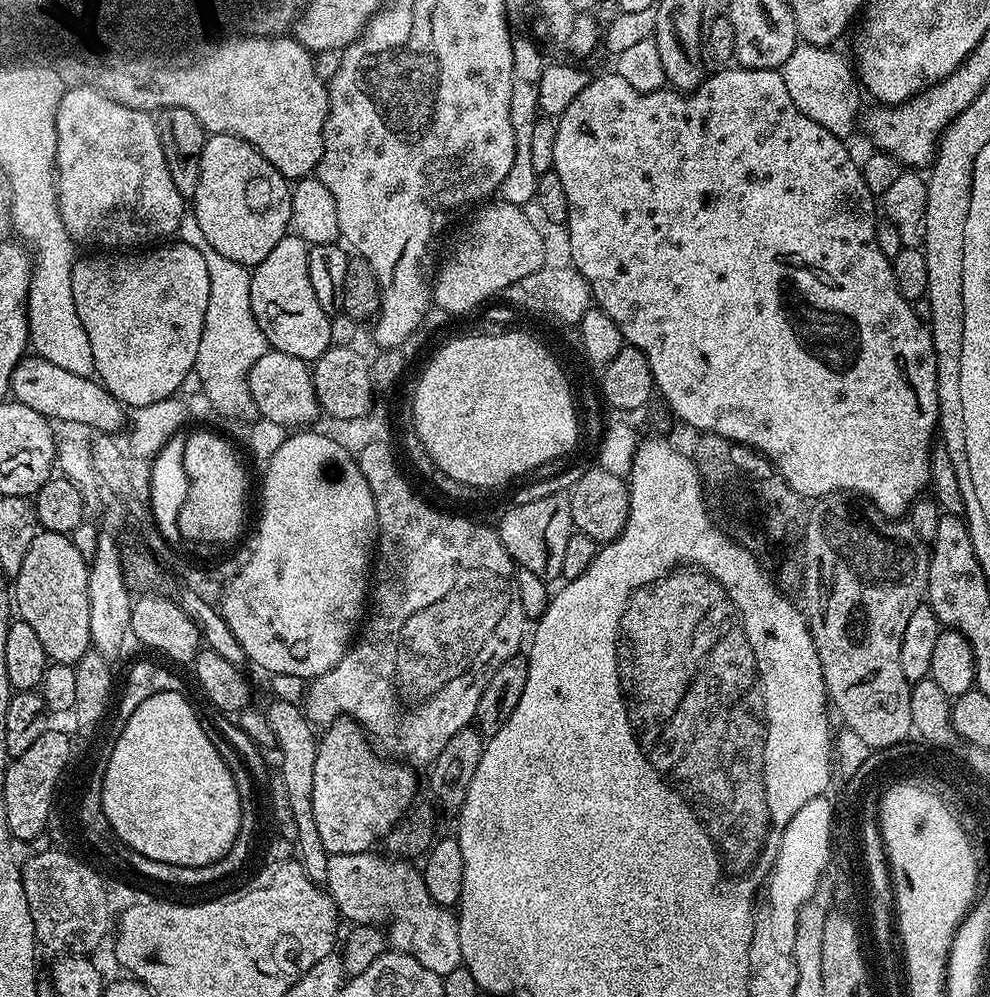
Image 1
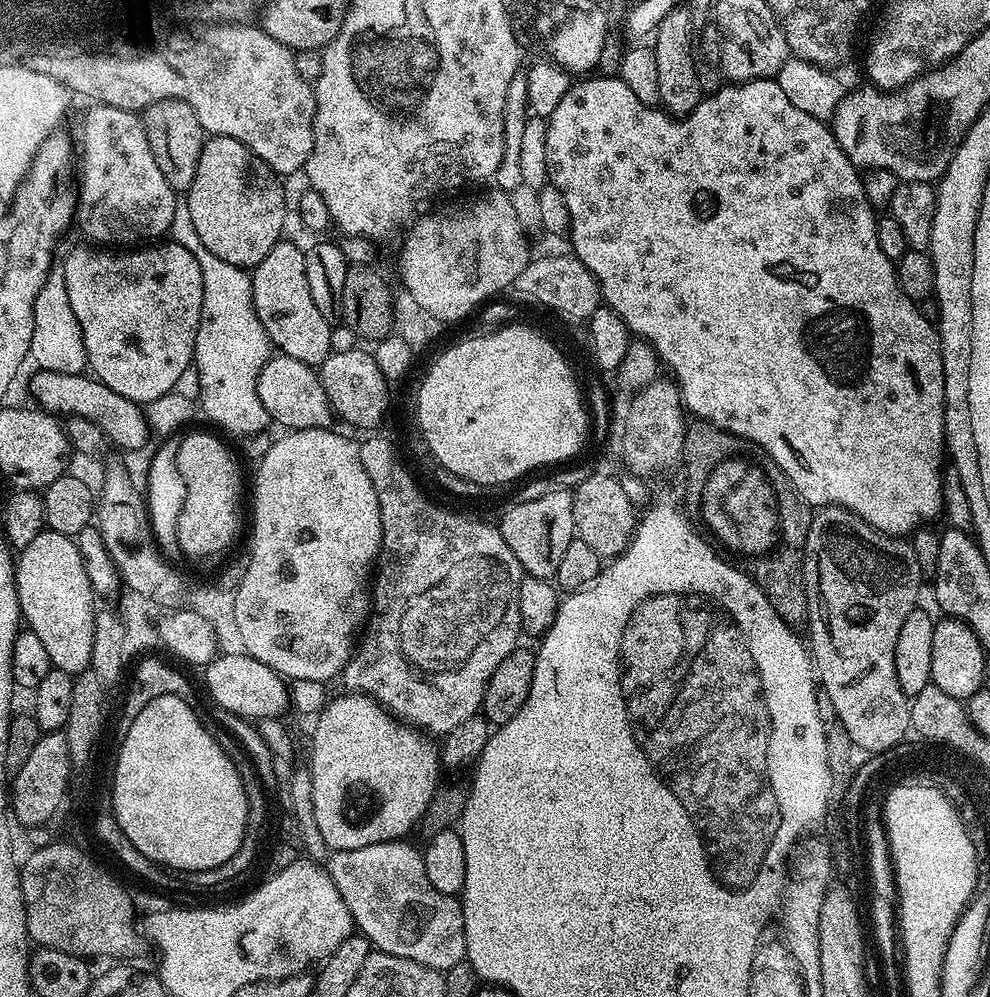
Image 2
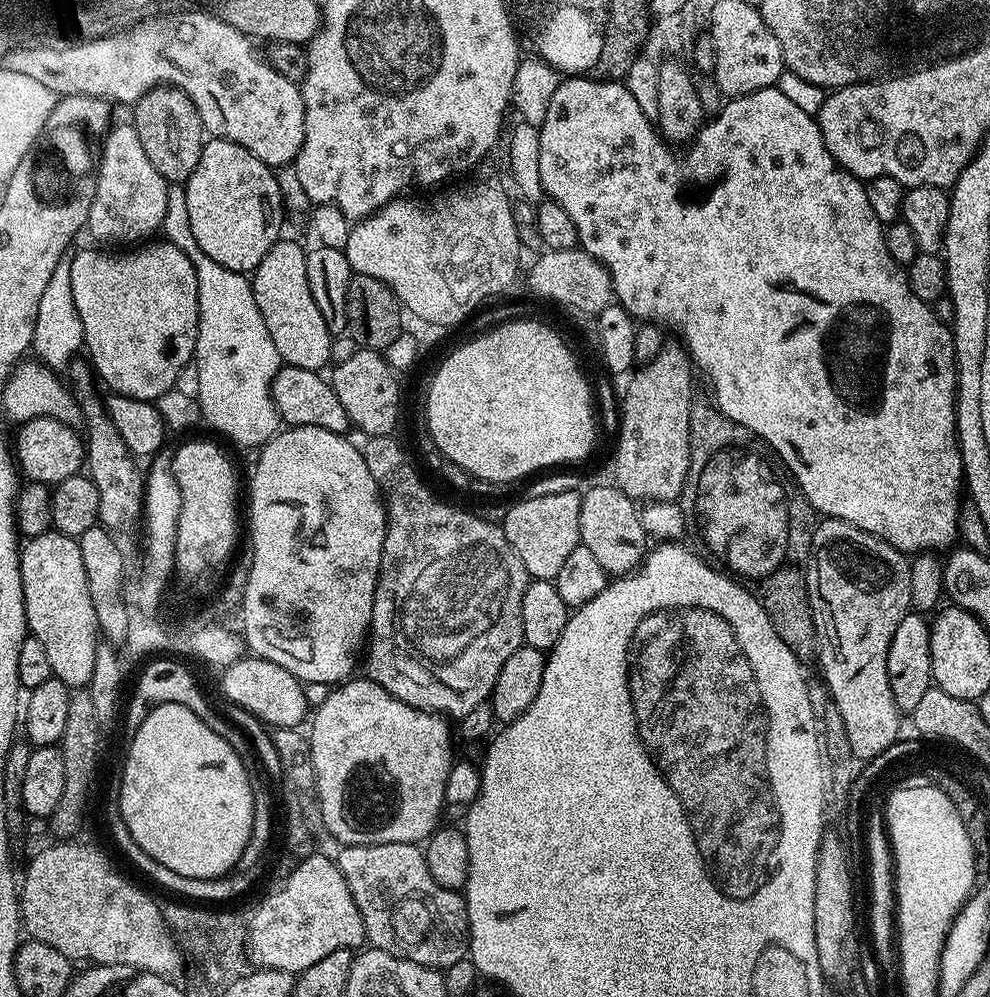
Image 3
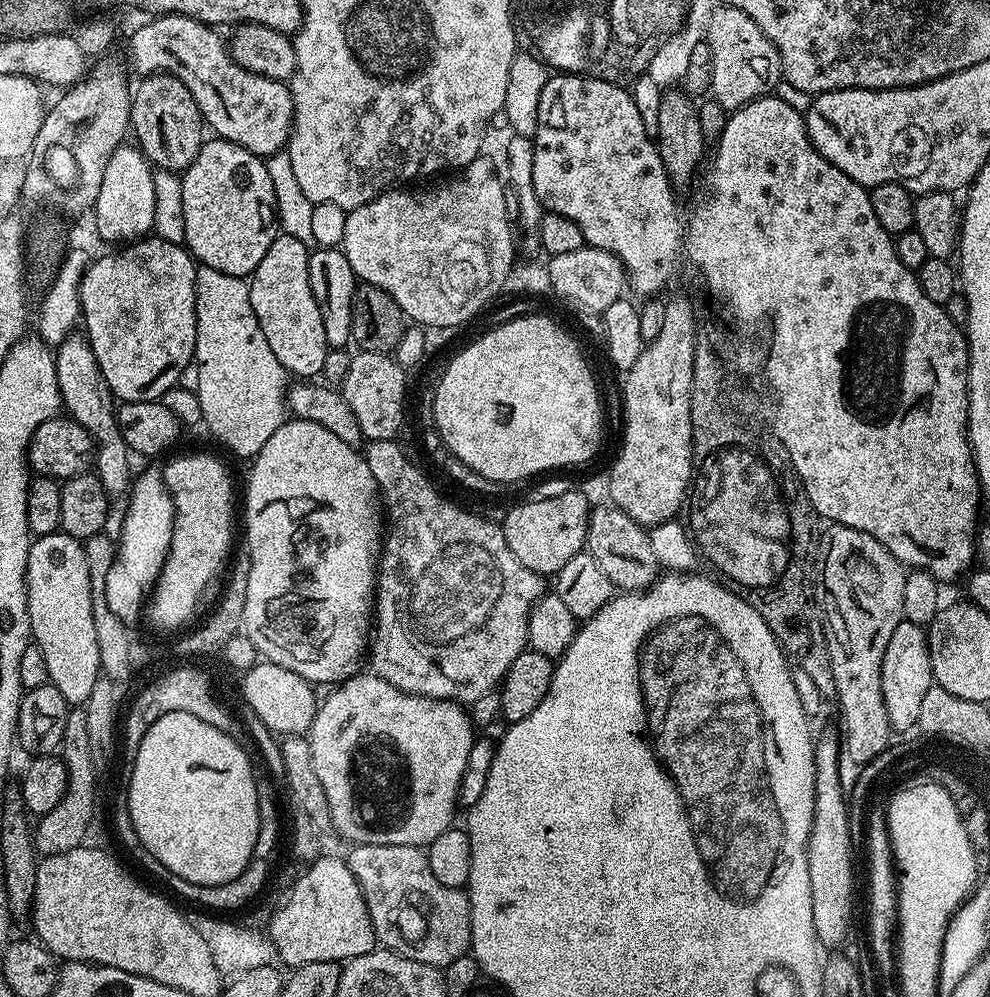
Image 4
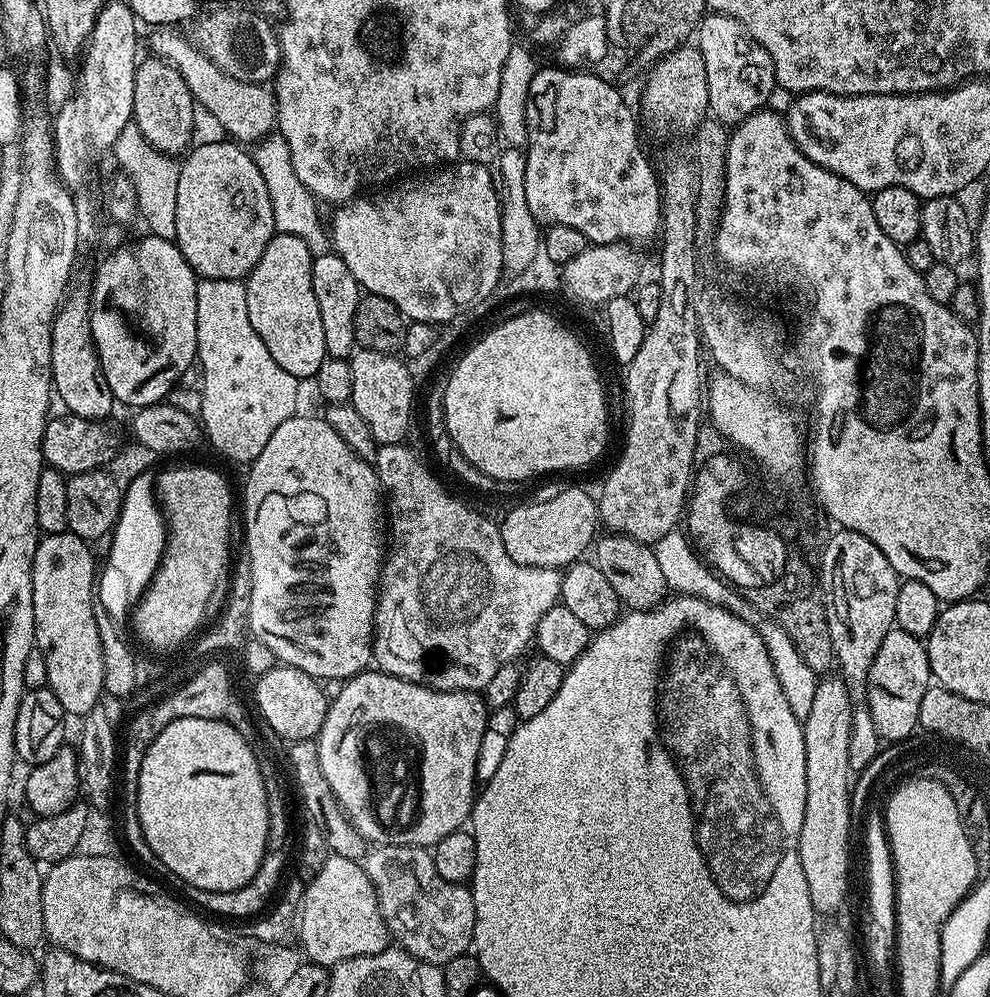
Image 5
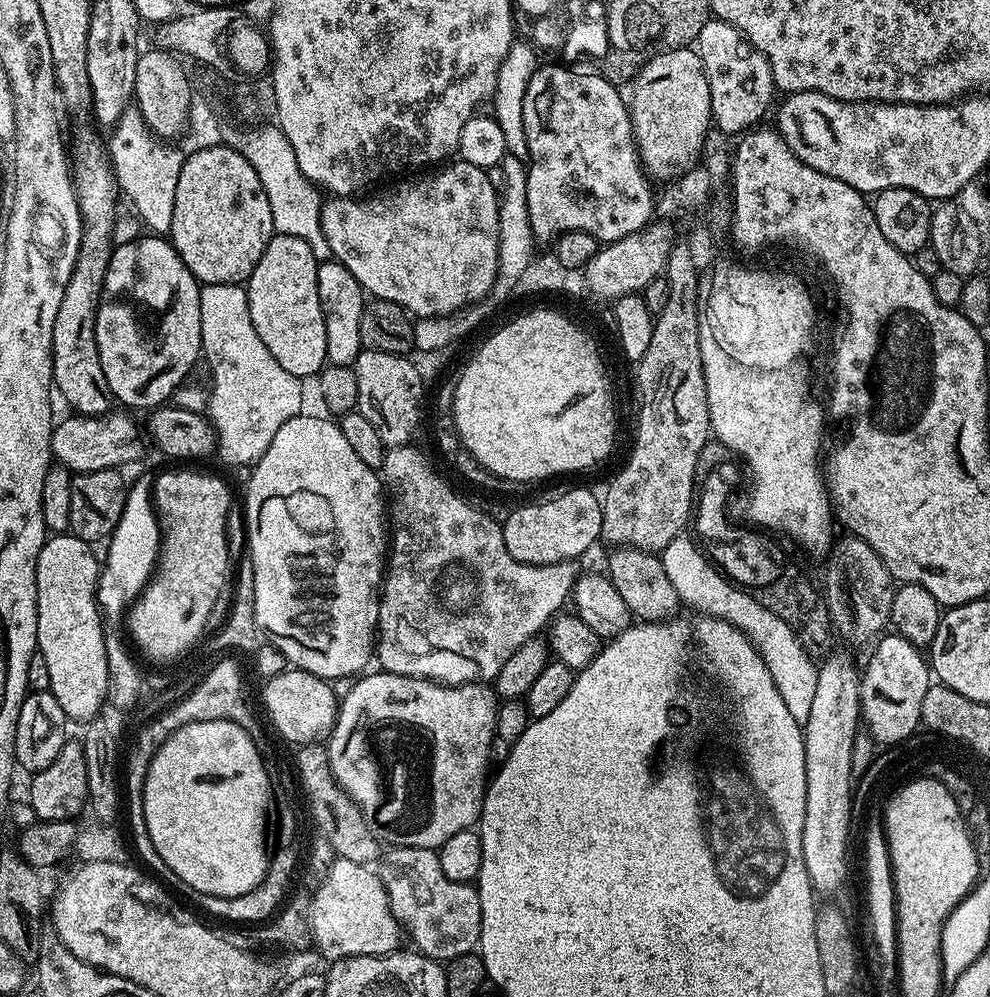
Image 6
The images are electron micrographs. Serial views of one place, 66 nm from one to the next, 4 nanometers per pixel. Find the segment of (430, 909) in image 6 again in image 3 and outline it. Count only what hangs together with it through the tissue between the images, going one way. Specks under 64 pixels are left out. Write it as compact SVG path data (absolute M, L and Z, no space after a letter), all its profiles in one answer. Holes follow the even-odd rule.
M349 844L341 847L339 851L340 853L335 853L334 859L342 878L346 878L346 886L350 886L350 894L358 906L358 914L362 914L364 935L371 947L386 950L398 958L413 960L422 966L437 970L446 969L454 962L463 960L468 956L468 904L460 892L451 892L438 886L438 882L434 882L434 878L430 875L430 866L426 866L423 847L414 844Z

